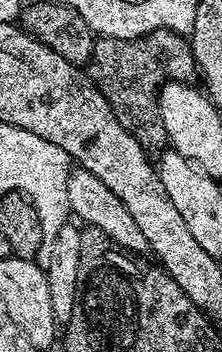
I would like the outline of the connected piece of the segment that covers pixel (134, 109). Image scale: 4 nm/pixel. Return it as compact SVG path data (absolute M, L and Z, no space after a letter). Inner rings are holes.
M151 31L141 39L96 38L85 70L105 101L109 101L113 113L117 113L117 121L151 153L167 143L159 112L160 87L168 81L191 81L197 75L191 44L175 31Z

